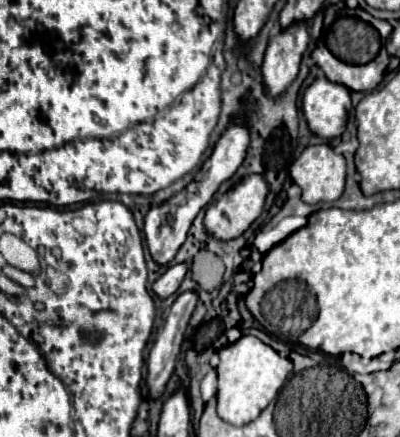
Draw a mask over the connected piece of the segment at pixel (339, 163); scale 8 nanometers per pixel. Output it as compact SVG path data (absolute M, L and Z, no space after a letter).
M327 143L305 147L305 151L291 165L289 173L291 173L293 181L301 187L305 203L337 201L345 189L345 157L337 155Z

